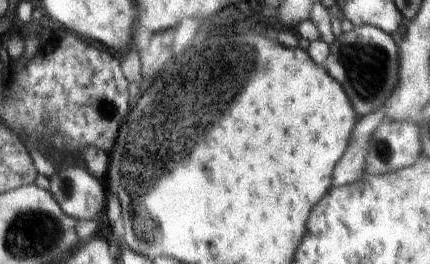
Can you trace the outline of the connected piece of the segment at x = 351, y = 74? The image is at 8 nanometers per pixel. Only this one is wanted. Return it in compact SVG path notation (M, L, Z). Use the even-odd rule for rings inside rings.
M359 25L335 36L330 44L325 70L343 87L360 118L375 112L393 92L398 79L399 51L390 34L371 25Z

